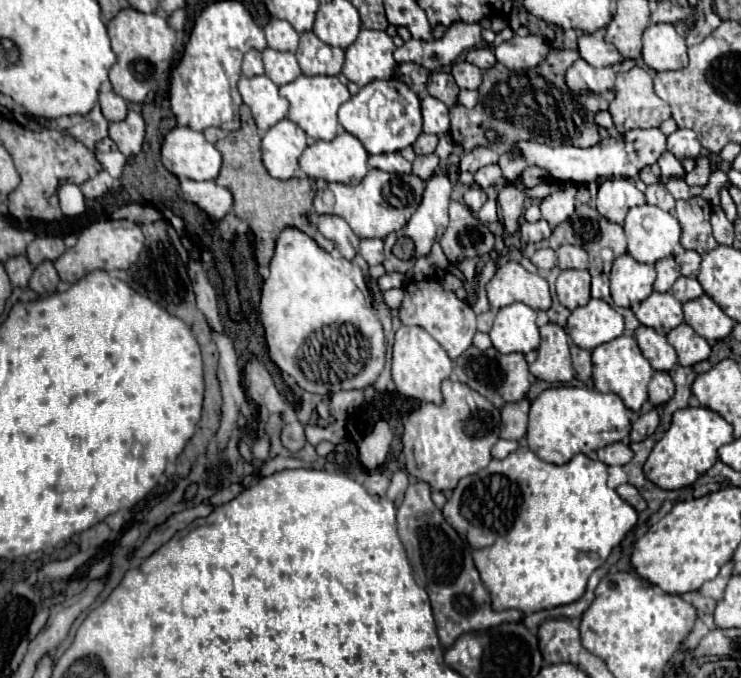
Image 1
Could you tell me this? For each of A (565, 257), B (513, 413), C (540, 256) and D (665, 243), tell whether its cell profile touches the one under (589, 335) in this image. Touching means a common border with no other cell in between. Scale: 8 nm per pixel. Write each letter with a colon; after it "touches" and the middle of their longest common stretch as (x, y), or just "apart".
A: apart
B: apart
C: apart
D: apart

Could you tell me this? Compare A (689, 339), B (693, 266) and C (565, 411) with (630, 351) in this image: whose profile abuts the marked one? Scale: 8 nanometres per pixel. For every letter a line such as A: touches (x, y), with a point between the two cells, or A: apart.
A: apart
B: apart
C: touches (614, 393)

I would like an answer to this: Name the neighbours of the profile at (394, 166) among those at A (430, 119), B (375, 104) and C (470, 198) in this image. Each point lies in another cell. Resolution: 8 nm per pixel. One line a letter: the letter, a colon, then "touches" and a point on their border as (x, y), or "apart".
A: apart
B: touches (384, 152)
C: apart

